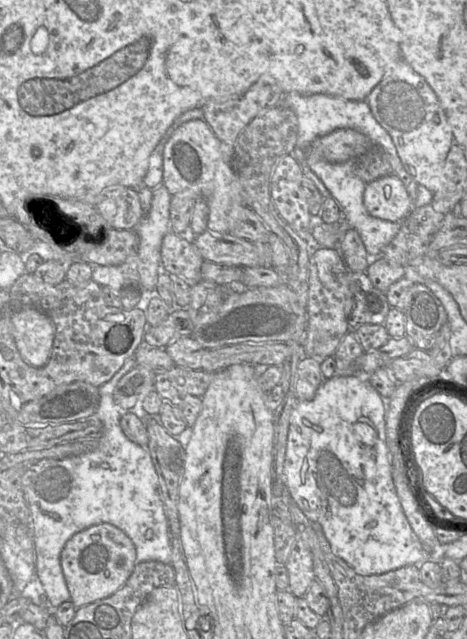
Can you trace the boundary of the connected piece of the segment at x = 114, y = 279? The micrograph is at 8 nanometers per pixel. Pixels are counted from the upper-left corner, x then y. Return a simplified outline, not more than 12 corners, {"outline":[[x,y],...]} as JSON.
{"outline":[[153,189],[135,228],[135,254],[93,266],[92,279],[117,296],[128,286],[155,291],[172,195]]}

